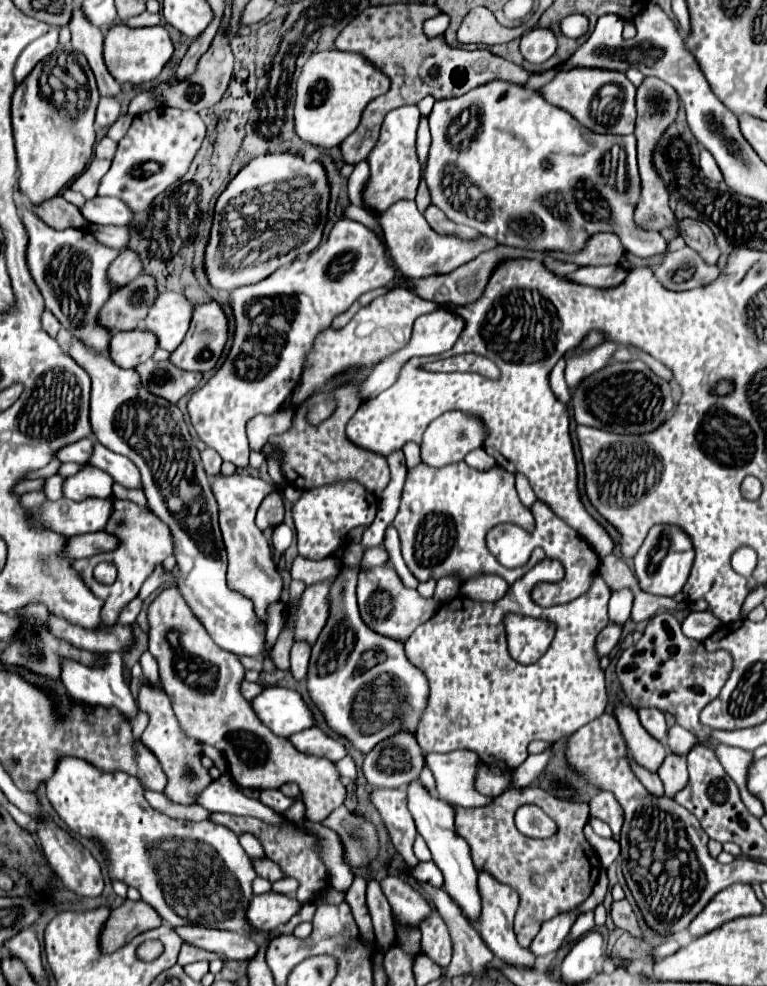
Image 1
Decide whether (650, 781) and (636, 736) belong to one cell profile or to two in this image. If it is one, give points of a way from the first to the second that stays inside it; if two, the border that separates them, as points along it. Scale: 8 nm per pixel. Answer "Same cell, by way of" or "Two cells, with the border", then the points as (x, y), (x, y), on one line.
Two cells, with the border (629, 754), (635, 759), (635, 762), (637, 762), (637, 764), (644, 766), (644, 769), (650, 770), (652, 773), (657, 773)

